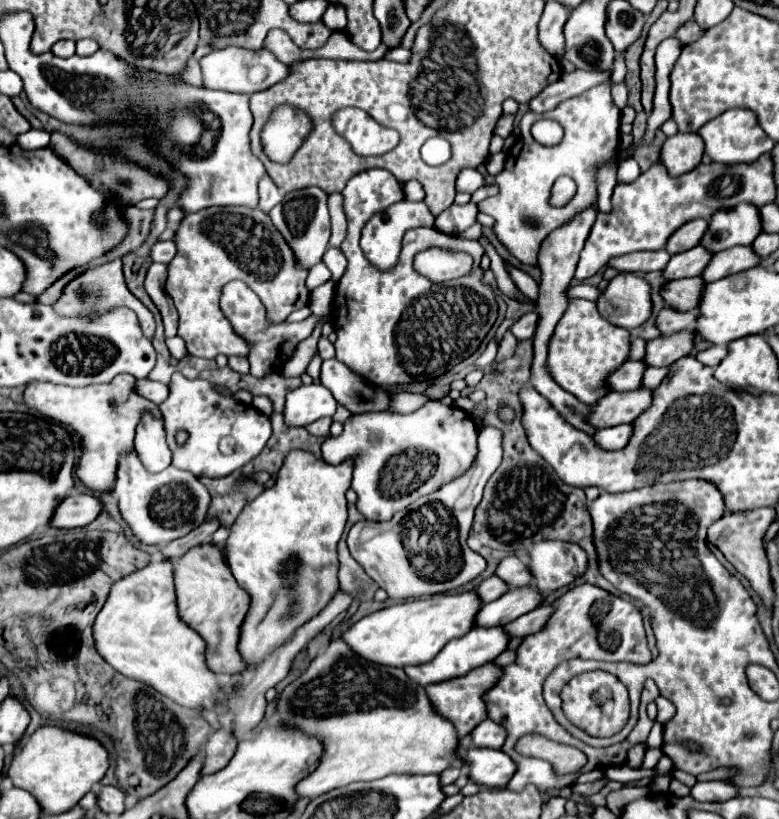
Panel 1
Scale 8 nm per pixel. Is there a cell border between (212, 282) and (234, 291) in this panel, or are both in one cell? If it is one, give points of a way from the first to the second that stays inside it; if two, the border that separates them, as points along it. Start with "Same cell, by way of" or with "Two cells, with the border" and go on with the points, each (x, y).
Two cells, with the border (235, 331), (220, 307), (221, 290), (226, 283), (233, 280), (245, 281), (246, 285), (262, 300), (266, 315)

